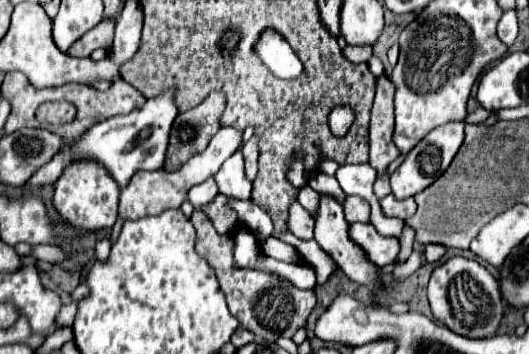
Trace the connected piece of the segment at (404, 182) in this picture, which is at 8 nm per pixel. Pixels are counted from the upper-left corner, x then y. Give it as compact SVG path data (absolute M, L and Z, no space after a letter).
M452 122L446 126L440 126L438 130L432 130L418 146L414 146L404 164L390 176L390 184L392 184L392 194L396 200L406 200L410 196L416 196L418 192L422 192L424 188L428 188L452 162L452 158L456 156L458 148L464 142L464 122Z

